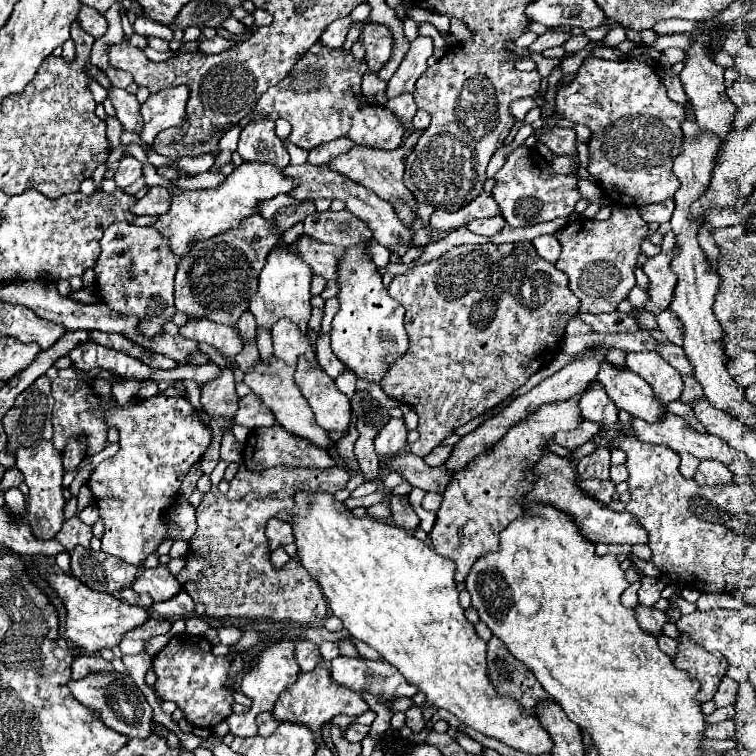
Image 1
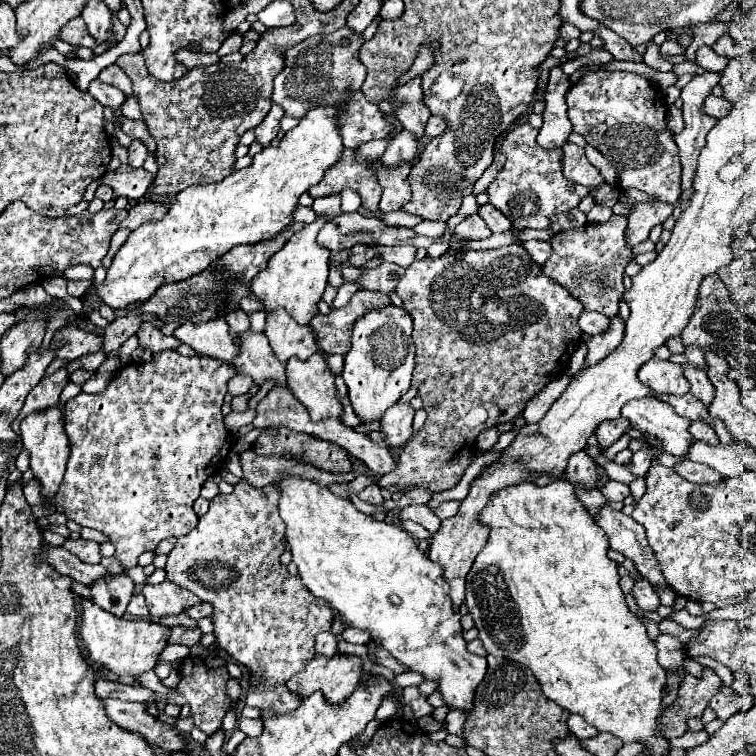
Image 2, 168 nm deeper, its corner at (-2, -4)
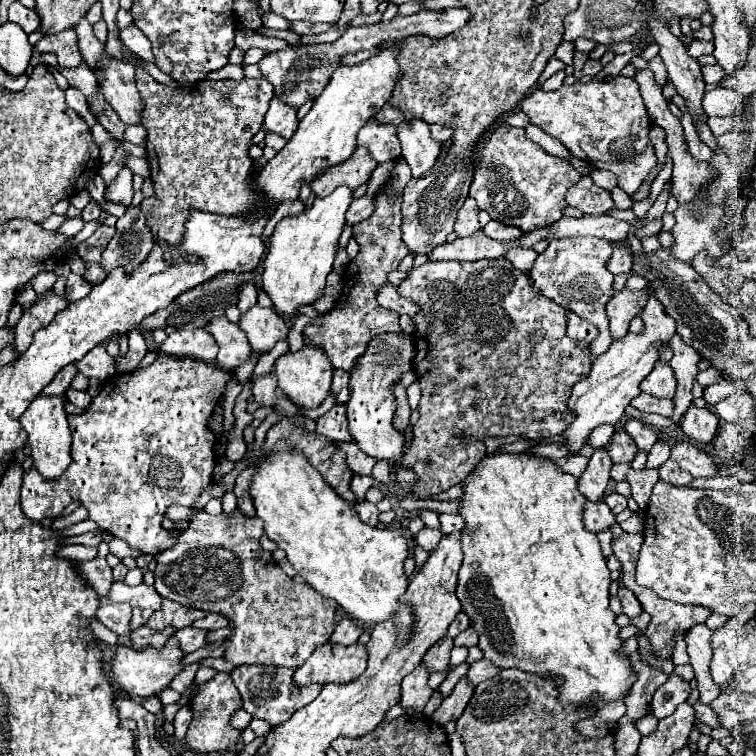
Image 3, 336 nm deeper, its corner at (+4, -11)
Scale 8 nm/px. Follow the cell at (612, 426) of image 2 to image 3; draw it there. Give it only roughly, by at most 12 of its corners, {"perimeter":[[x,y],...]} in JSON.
{"perimeter":[[597,448],[579,478],[579,492],[601,500],[613,462]]}

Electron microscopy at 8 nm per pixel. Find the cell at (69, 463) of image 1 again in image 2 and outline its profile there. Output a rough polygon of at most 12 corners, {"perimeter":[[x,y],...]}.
{"perimeter":[[155,353],[65,403],[67,473],[27,503],[123,567],[197,527],[231,363]]}

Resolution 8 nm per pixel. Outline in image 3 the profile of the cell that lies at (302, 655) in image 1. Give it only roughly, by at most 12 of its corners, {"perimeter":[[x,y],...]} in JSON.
{"perimeter":[[343,618],[329,642],[351,646],[361,636],[353,620]]}

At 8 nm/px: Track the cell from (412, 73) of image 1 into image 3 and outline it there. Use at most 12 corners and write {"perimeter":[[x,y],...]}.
{"perimeter":[[430,125],[399,128],[403,158],[415,178],[435,162],[441,144]]}

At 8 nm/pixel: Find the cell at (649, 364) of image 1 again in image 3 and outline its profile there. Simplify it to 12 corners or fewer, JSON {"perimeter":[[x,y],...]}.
{"perimeter":[[657,362],[641,392],[673,398],[677,380],[669,364]]}

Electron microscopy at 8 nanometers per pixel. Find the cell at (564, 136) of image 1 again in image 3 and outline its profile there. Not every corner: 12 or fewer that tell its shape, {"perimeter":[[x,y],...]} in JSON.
{"perimeter":[[581,176],[565,194],[583,214],[605,214],[611,194]]}

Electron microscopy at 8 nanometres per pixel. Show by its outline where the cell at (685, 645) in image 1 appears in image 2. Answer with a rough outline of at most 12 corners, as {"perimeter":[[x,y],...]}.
{"perimeter":[[713,669],[687,675],[671,707],[657,721],[665,739],[687,733],[687,719],[701,717],[721,689]]}

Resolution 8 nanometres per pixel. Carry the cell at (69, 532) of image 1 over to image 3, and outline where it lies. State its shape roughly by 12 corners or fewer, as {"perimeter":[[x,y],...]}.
{"perimeter":[[105,558],[75,562],[75,572],[99,596],[113,584]]}

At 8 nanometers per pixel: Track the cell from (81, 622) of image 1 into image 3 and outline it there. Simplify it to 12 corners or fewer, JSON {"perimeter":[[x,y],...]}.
{"perimeter":[[115,644],[111,678],[151,696],[181,672],[179,644]]}

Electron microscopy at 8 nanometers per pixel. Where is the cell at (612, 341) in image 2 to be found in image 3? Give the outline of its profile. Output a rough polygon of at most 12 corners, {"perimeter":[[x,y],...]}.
{"perimeter":[[621,290],[607,304],[613,340],[627,334],[639,314],[645,290]]}

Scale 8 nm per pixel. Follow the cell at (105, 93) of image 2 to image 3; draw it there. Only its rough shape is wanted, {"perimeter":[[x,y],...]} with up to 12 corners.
{"perimeter":[[87,64],[65,68],[61,74],[69,86],[87,98],[99,90],[97,78]]}

